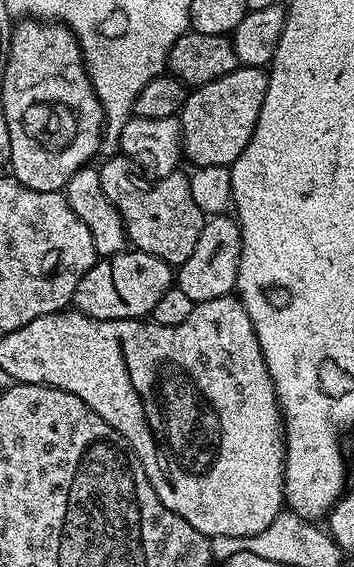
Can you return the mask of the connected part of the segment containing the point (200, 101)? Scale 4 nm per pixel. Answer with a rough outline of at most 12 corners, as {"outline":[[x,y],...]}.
{"outline":[[239,65],[185,96],[181,150],[229,167],[251,141],[269,72]]}

